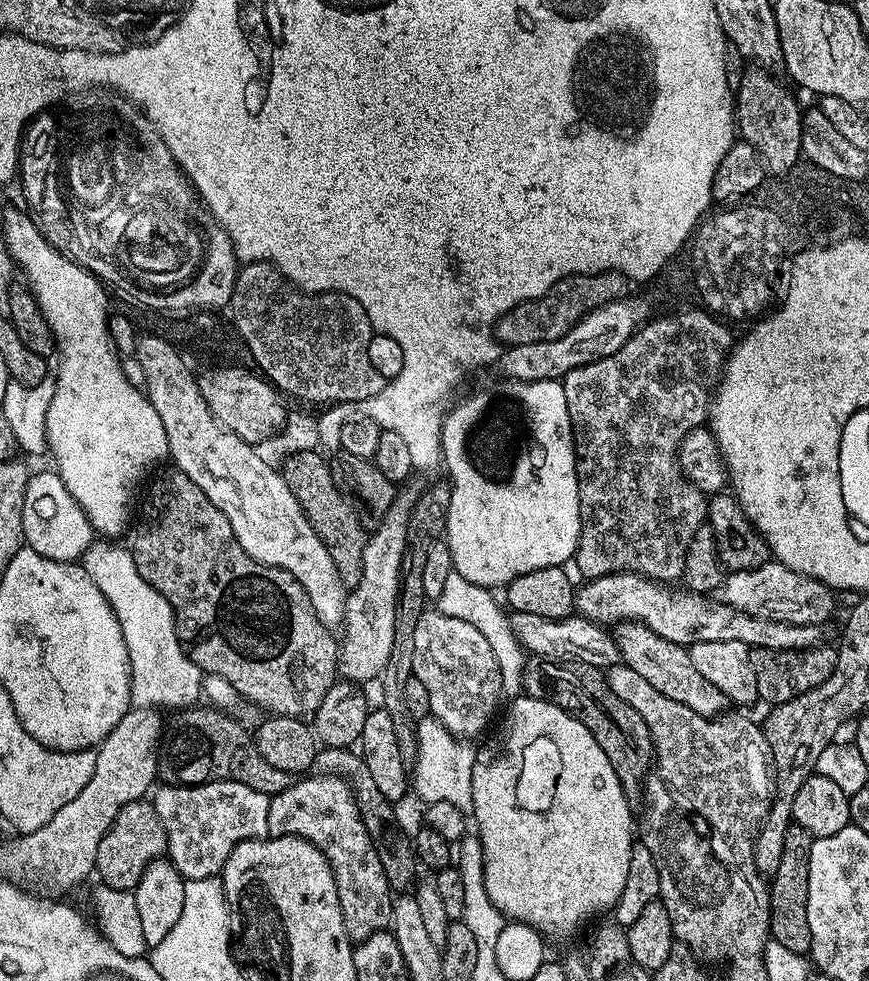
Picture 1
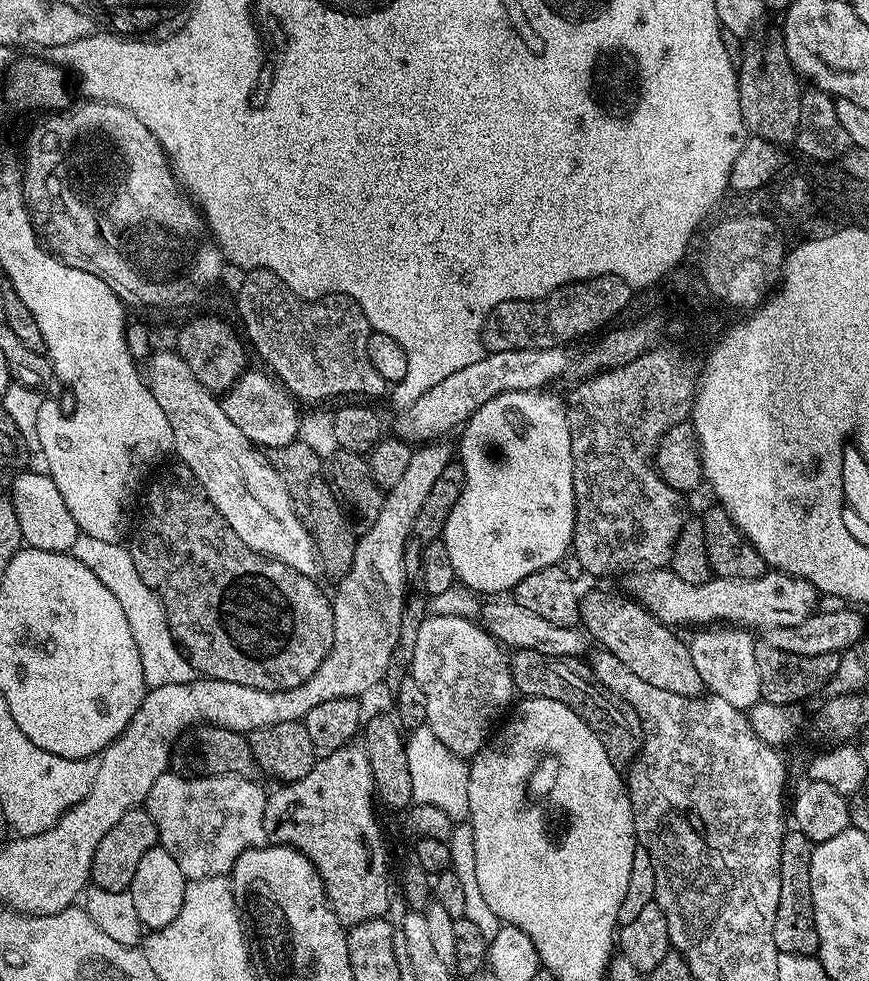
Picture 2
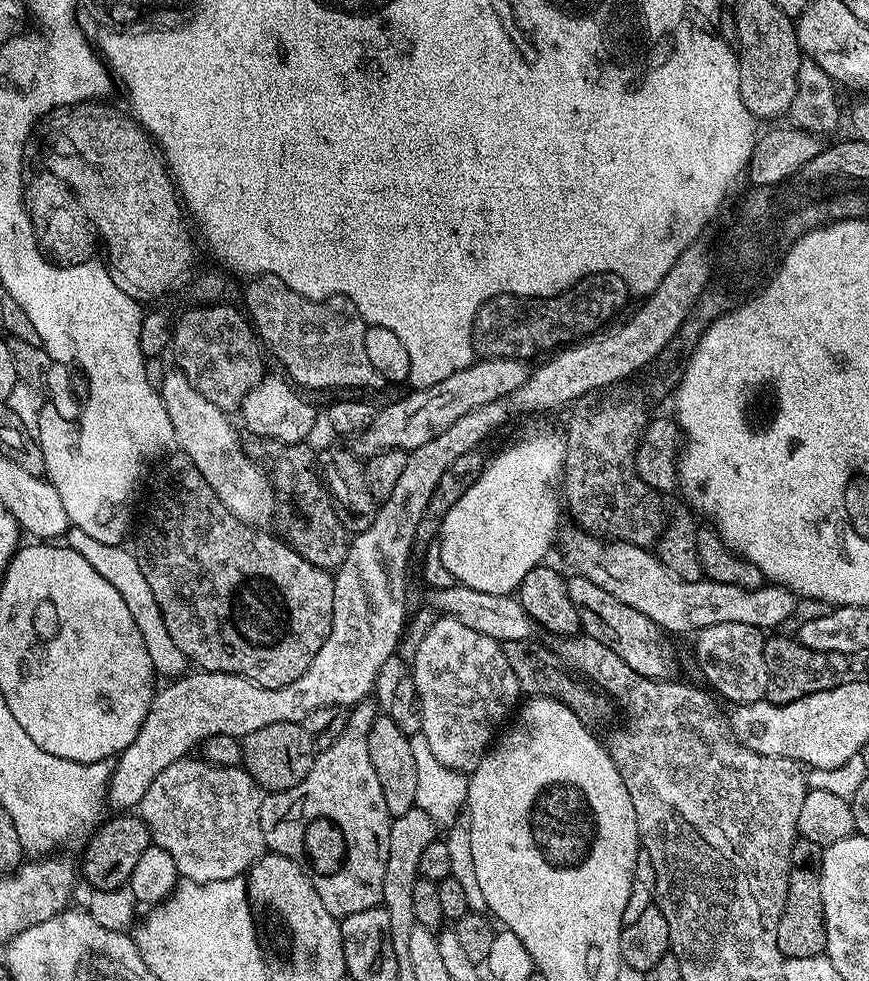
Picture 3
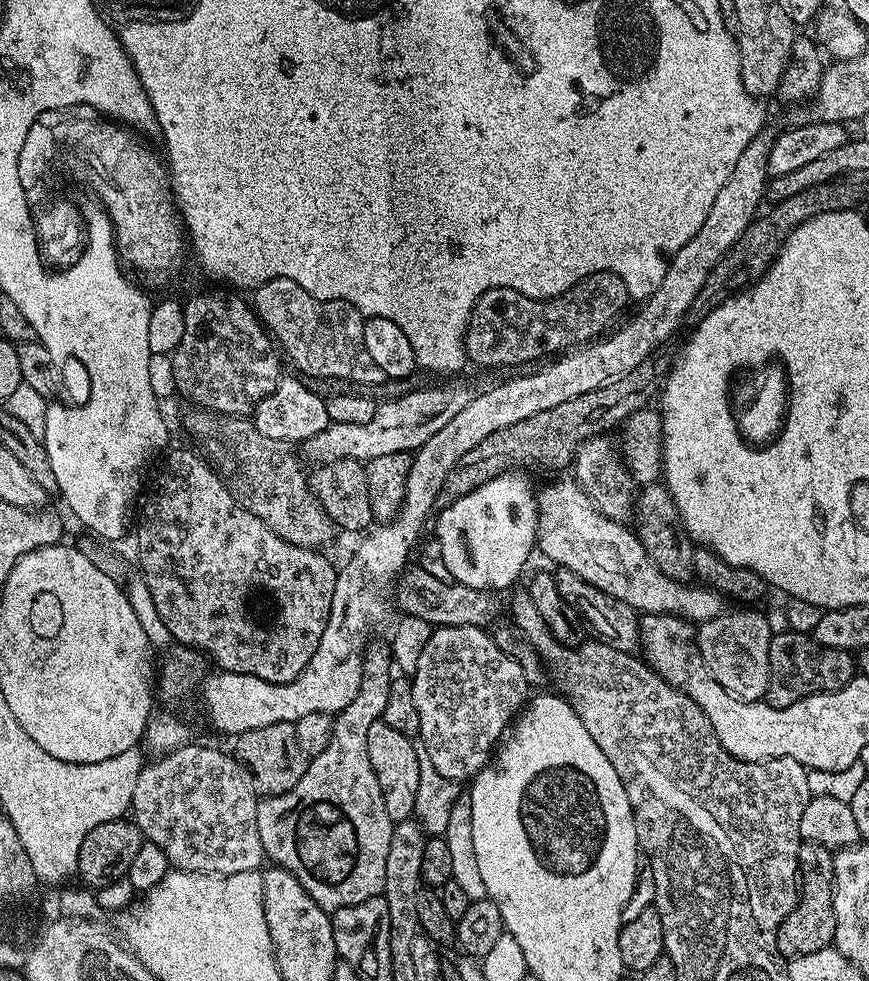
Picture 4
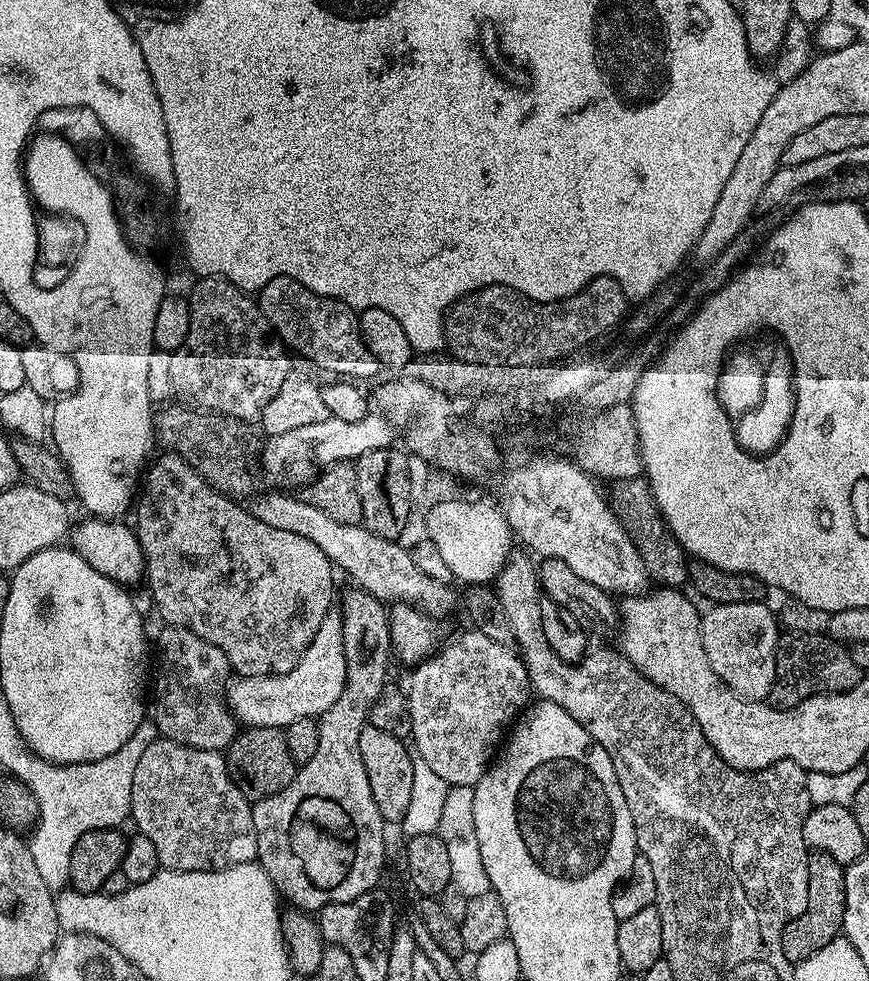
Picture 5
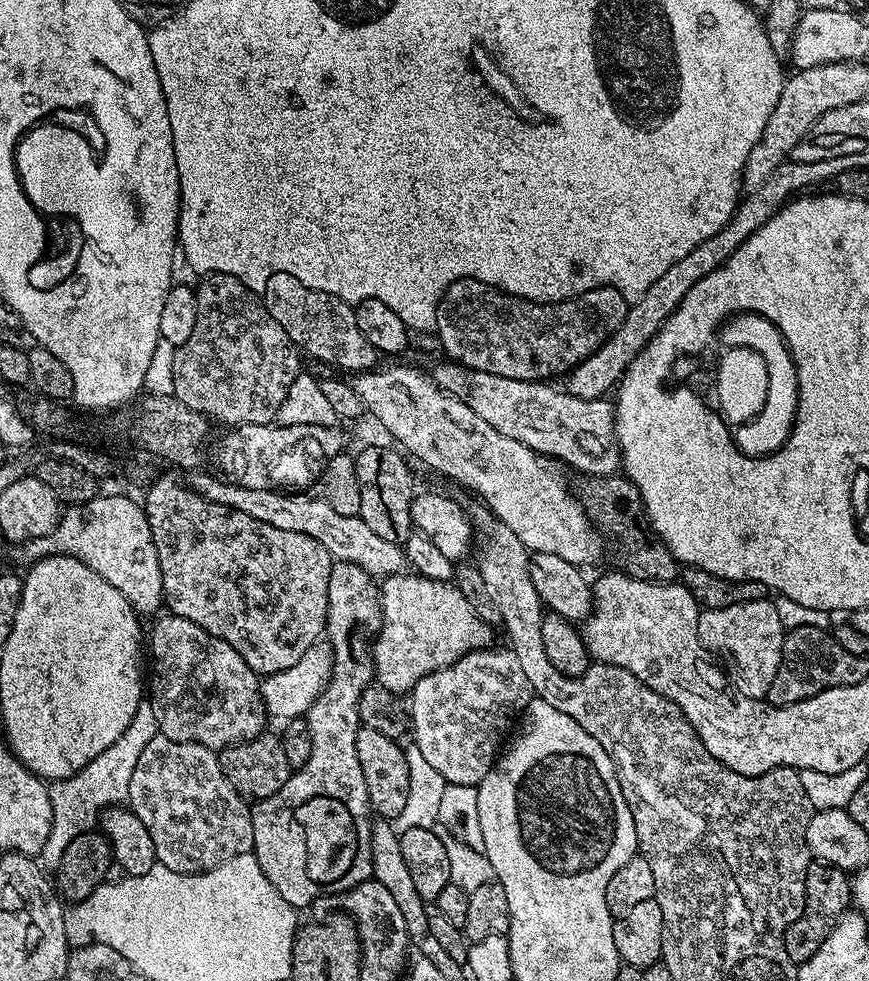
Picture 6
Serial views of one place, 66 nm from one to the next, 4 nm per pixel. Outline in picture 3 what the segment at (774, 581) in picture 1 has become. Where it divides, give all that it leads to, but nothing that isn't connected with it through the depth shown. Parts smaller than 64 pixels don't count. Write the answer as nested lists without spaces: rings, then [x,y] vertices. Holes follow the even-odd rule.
[[[565,527],[558,536],[558,548],[573,564],[575,571],[581,576],[590,578],[594,586],[602,586],[606,594],[614,594],[618,602],[626,602],[626,606],[634,606],[650,622],[654,622],[665,633],[689,632],[695,634],[706,626],[719,626],[721,622],[746,622],[746,626],[754,626],[761,630],[776,630],[796,612],[798,597],[789,588],[781,588],[779,584],[765,583],[758,590],[742,590],[740,586],[726,586],[726,582],[714,582],[701,578],[698,582],[686,582],[674,570],[666,570],[659,556],[647,548],[639,548],[633,544],[605,542],[582,528]]]

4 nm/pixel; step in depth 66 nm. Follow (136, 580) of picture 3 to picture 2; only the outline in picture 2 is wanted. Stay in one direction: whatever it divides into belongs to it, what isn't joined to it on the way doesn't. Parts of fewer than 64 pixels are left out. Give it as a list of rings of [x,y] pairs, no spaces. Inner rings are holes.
[[[77,535],[70,554],[82,562],[94,574],[98,574],[98,582],[118,598],[122,610],[126,613],[126,622],[130,622],[130,634],[134,634],[134,642],[138,645],[138,658],[142,658],[142,674],[145,685],[149,689],[158,686],[174,686],[190,684],[194,679],[192,663],[177,644],[170,626],[166,622],[166,610],[154,590],[142,582],[138,570],[134,570],[134,558],[131,551],[123,543],[101,542],[98,538]]]

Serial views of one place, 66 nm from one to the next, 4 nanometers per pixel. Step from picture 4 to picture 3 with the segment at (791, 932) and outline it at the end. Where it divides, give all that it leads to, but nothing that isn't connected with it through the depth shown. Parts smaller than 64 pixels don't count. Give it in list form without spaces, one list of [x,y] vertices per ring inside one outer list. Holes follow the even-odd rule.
[[[800,838],[792,847],[792,861],[788,875],[788,893],[782,918],[778,922],[778,950],[790,960],[814,958],[824,952],[826,926],[820,897],[820,853],[821,845]]]

